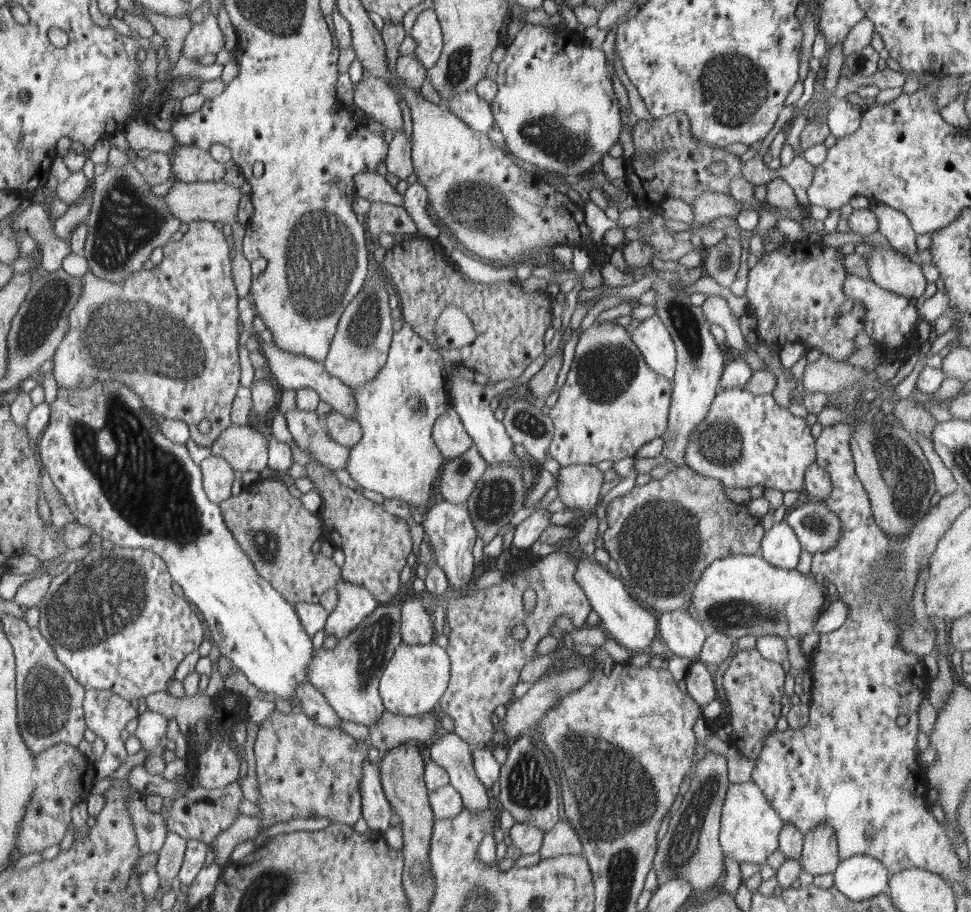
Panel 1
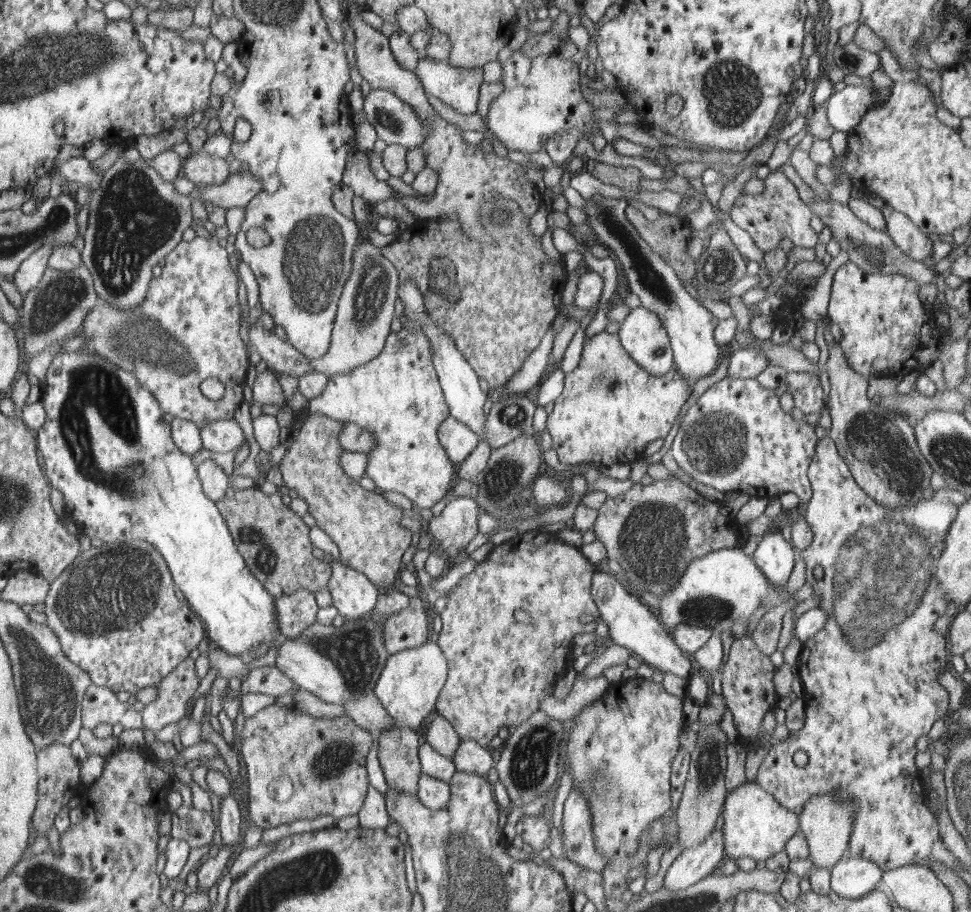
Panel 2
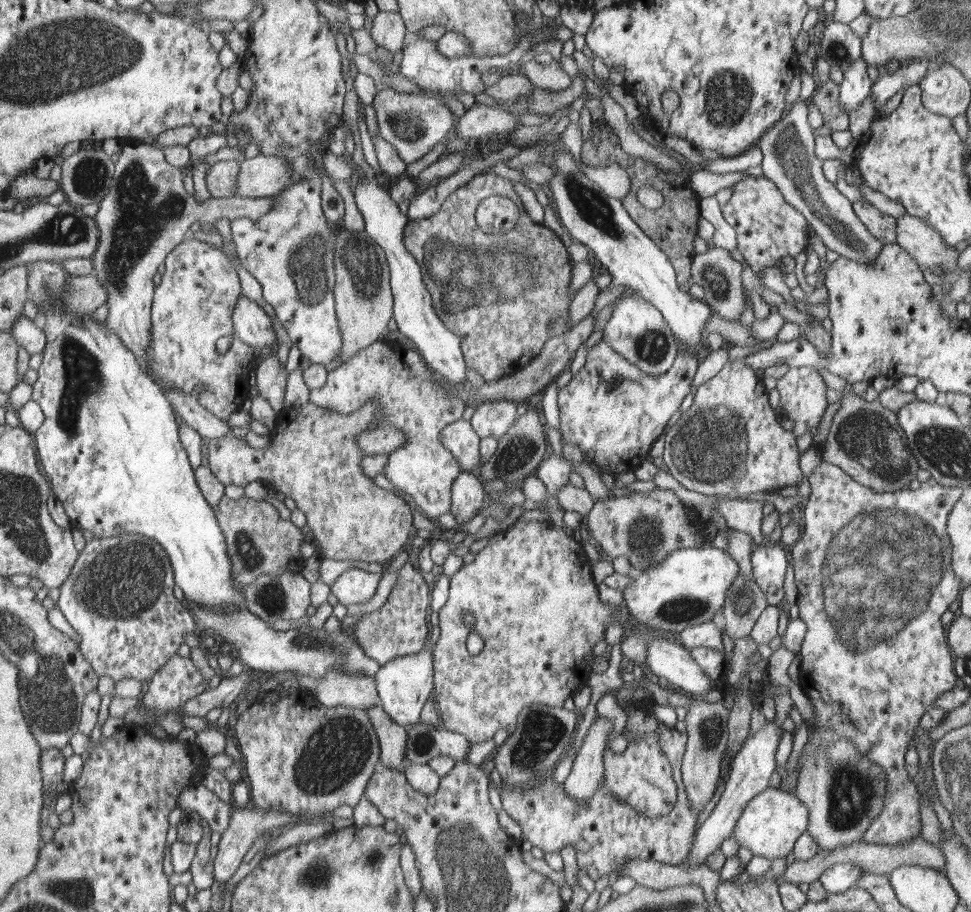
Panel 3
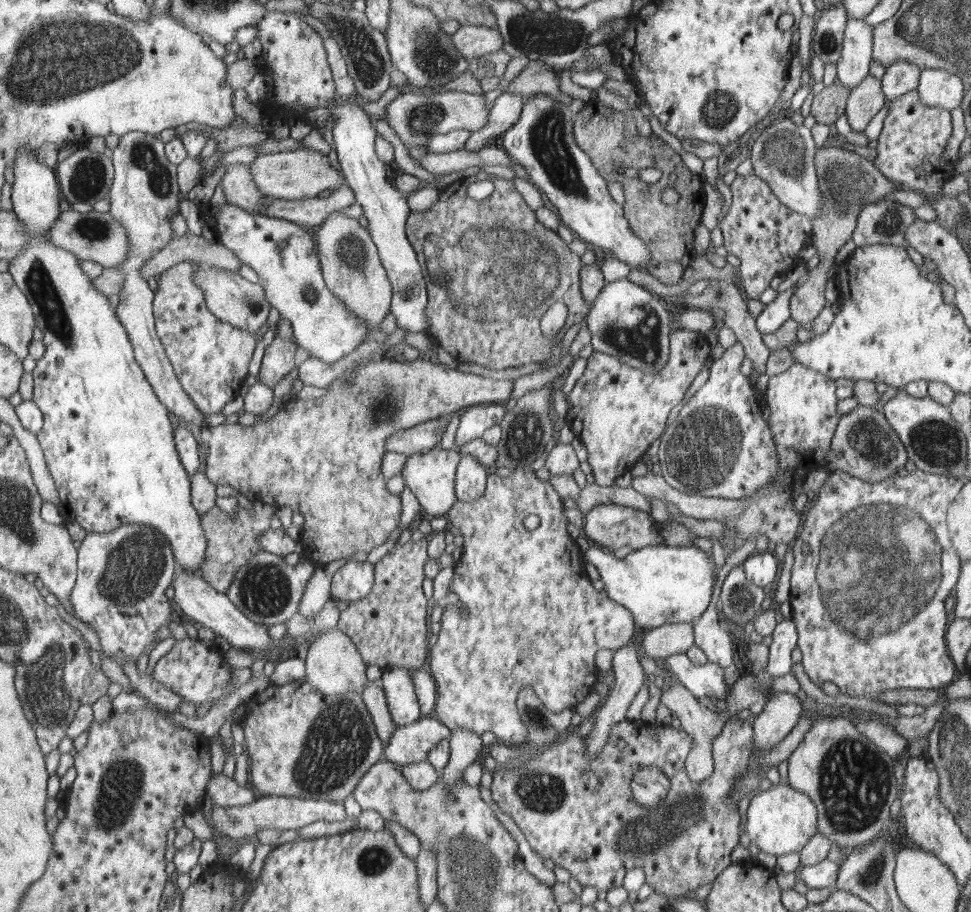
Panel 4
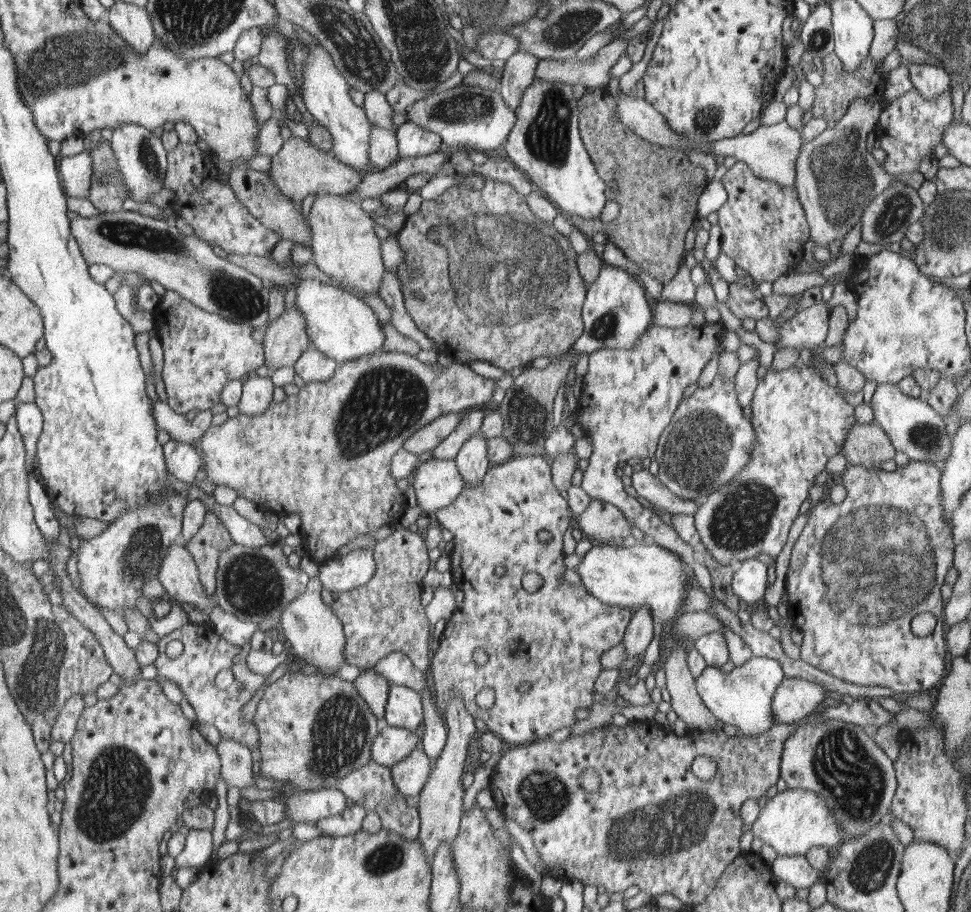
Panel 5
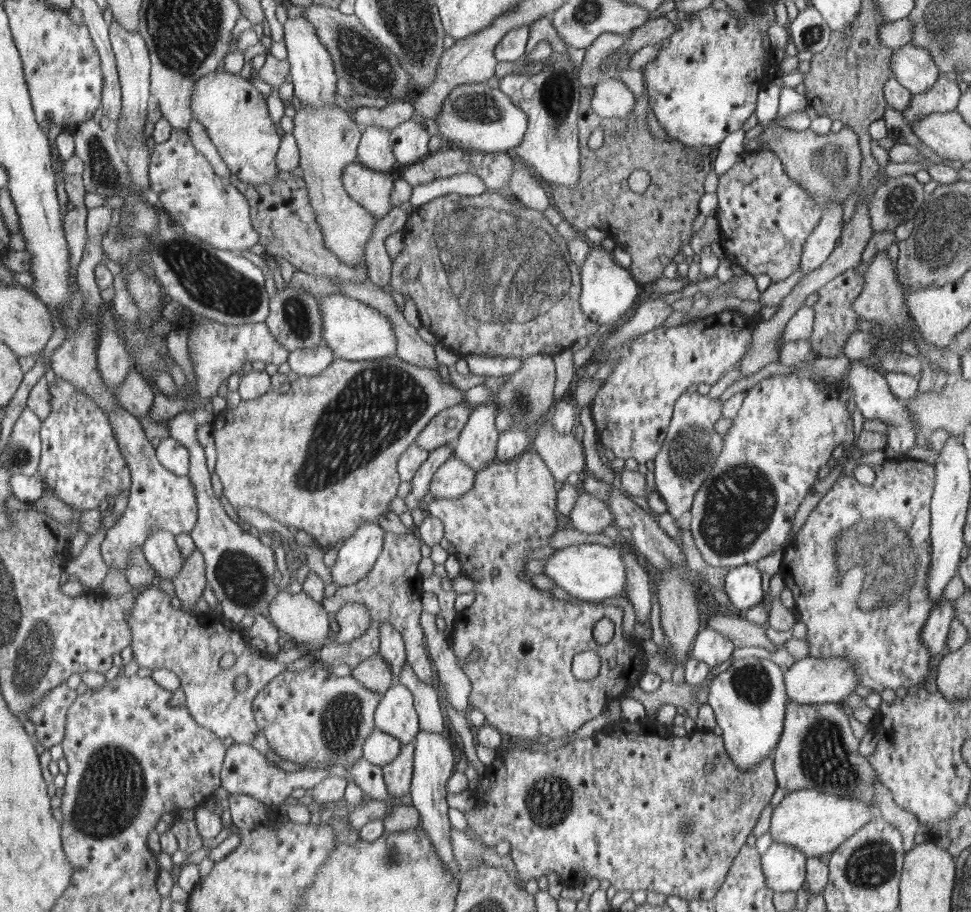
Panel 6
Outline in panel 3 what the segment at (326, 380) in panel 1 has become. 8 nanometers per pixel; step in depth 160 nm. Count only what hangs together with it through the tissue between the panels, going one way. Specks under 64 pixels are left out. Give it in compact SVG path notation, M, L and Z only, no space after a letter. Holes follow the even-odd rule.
M240 296L233 310L233 322L236 326L236 335L250 346L256 348L276 346L273 324L270 324L270 317L266 316L258 302Z

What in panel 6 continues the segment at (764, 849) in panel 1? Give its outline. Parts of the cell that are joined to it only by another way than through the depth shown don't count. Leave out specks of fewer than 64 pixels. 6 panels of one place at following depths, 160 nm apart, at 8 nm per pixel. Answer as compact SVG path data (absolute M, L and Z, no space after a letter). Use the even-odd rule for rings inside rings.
M802 789L787 792L782 801L773 808L769 831L776 844L789 844L807 858L825 859L847 838L878 816L879 810L874 802L865 802L853 796Z

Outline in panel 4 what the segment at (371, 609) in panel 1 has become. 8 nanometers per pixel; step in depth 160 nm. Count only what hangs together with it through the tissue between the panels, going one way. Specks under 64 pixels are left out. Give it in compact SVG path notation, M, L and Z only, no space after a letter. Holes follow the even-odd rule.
M348 561L333 575L330 594L349 604L368 597L375 585L374 566L368 561Z

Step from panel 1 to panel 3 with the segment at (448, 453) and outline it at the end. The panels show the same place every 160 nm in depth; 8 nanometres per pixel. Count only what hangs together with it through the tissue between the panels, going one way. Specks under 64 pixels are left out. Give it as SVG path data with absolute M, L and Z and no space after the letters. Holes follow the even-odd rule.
M462 418L448 423L442 430L442 443L455 455L456 462L465 471L478 471L478 466L481 466L481 438L471 427L470 421Z

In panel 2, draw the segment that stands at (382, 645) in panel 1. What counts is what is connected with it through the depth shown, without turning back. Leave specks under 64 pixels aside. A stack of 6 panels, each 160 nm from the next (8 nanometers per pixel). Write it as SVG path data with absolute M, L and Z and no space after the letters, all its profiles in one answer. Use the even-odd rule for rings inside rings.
M367 615L353 621L346 620L341 627L314 624L300 632L296 639L282 640L278 647L278 667L302 690L308 690L328 704L343 704L359 700L374 692L386 664L382 646L383 621Z

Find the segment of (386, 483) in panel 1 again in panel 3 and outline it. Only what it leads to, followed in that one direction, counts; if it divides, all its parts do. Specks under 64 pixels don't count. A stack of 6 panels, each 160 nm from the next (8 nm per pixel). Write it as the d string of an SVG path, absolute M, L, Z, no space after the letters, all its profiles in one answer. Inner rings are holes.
M406 338L403 341L381 340L357 352L355 356L332 370L327 378L327 385L320 389L310 389L309 402L316 406L339 411L340 414L352 414L355 410L363 408L365 402L377 400L381 408L381 420L385 425L399 428L407 434L405 445L399 446L388 455L388 462L383 470L384 476L398 490L410 494L426 517L436 520L440 514L450 510L450 488L454 488L452 482L460 474L459 462L439 439L439 434L448 426L448 423L462 419L464 408L469 404L464 399L452 400L443 386L436 384L436 374L423 356L419 353L416 343Z

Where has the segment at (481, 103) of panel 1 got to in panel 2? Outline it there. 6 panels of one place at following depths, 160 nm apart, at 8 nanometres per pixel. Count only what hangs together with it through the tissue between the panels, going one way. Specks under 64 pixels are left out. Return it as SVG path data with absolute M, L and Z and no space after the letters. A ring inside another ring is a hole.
M424 54L419 57L419 63L414 74L420 79L424 90L430 95L434 95L441 102L450 105L454 111L460 114L478 113L480 85L482 85L482 66L477 68L460 68L452 66L449 61L432 60Z

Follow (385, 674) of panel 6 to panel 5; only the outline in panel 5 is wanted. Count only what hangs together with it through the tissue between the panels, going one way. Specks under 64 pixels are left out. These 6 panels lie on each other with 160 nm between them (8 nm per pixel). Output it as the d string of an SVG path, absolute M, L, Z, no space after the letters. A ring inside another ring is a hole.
M373 668L365 669L354 681L356 690L367 701L368 707L375 712L376 718L384 721L384 712L390 696L390 683L384 675Z

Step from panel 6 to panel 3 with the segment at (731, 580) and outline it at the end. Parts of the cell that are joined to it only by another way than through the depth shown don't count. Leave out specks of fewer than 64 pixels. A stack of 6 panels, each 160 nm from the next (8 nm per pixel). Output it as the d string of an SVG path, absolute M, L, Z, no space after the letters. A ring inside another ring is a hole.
M765 541L751 554L752 576L756 585L764 592L768 605L778 606L784 600L784 581L786 580L788 558L783 547L779 542Z

